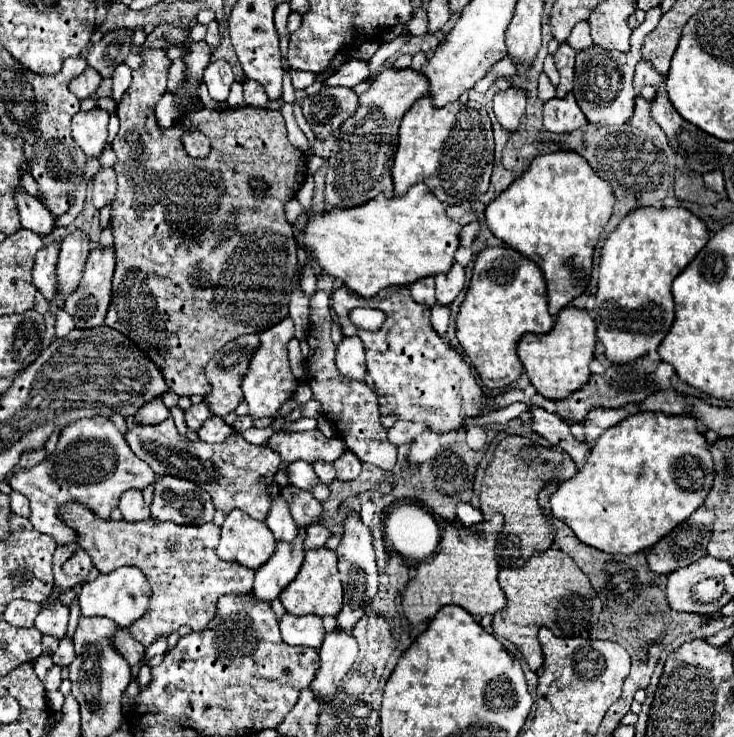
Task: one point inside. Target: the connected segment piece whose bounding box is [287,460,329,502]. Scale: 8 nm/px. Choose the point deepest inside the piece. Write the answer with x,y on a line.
301,474

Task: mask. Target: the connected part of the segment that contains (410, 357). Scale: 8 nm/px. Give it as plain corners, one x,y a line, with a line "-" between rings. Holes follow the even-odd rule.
341,286
331,296
331,308
339,318
343,334
345,336
359,336
363,340
365,354
367,354
367,370
369,370
369,376
375,380
375,394
379,398
379,412
381,414
397,414
399,420
427,422
431,432
451,432
451,430
459,430
465,418
471,418
471,416
477,416
479,412
485,412
485,408
481,408
485,404
485,396
483,396
481,388
477,386
467,362
451,346
447,346
445,340
441,340
433,332
433,328
429,324
429,308
421,308
421,304
413,302
413,298
409,296
409,288
387,288
387,290
381,290
373,298
363,298
363,296
357,296
355,292
351,292
349,288
-
357,306
383,310
385,312
383,326
375,332
367,332
367,330
357,328
349,320
349,312

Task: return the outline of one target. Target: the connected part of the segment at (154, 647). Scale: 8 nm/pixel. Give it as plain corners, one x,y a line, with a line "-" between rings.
161,636
161,638
155,640
155,644
151,644
151,646
145,650
145,662
143,662
143,664
147,664
149,658
153,658
155,654
165,654
165,650
167,650
167,638

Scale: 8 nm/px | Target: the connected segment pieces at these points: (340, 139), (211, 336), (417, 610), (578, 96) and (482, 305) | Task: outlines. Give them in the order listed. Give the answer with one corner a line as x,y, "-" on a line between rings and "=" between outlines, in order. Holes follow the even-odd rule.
385,68
377,74
371,88
359,96
359,108
349,118
333,144
331,156
327,160
325,176
325,212
333,208
353,208
361,206
367,200
373,200
377,194
393,196
391,166
397,146
397,132
403,114
423,96
427,96
429,84
425,76
407,68
393,70
=
145,50
141,52
143,64
133,70
133,82
129,86
129,90
125,92
119,108
117,108
117,116
121,122
119,134
113,140
113,150
117,154
117,164
113,166
115,174
117,174
117,196
113,200
111,206
111,228
113,228
113,238
115,238
115,276
113,276
113,300
107,312
107,320
105,324
115,328
117,332
125,334
141,352
145,352
145,356
149,360
155,362
155,366
161,370
165,382
169,384
169,388
179,394
179,396
193,396
193,394
209,394
209,382
205,380
205,364
213,358
215,352
219,352
227,342
243,336
243,334
257,334
265,328
271,328
273,324
279,324
287,314
287,304
291,298
291,280
293,280
293,268
297,264
297,248
295,248
295,240
293,240
293,228
291,224
285,220
285,204
295,198
297,190
301,188
301,182
307,174
307,166
305,166
305,156
301,150
297,150
289,140
287,140
287,130
285,130
285,120
281,116
281,112
273,112
267,108
255,108
255,106
243,106
243,108
227,108
227,110
207,110
201,108
199,112
191,112
189,122
195,124
197,128
201,128
209,138
211,138
211,154
203,160
191,158
183,152
181,148
181,132
183,132
183,124
175,124
169,128
169,132
159,132
155,126
155,118
153,118
153,106
159,102
159,98
167,92
167,70
171,66
171,60
165,56
163,50
-
251,180
265,180
269,192
263,194
263,200
257,200
253,196
253,188
251,188
-
235,256
239,256
239,266
231,266
=
493,516
471,528
447,526
443,530
437,552
429,560
419,562
415,578
409,580
407,590
403,592
403,612
411,624
431,620
439,608
447,604
461,606
475,618
505,608
507,600
497,582
499,564
495,560
495,542
501,528
503,516
=
651,8
647,12
645,22
633,30
631,34
631,48
629,52
617,52
617,50
603,50
599,46
593,46
589,50
583,50
577,54
575,62
575,100
585,114
589,124
601,124
601,126
621,126
627,124
635,110
635,98
639,96
633,88
633,74
635,66
641,60
641,48
645,42
645,36
653,32
661,18
659,8
=
507,246
485,248
479,252
469,290
457,314
457,340
469,362
475,366
483,384
491,390
507,388
523,374
517,358
517,342
523,334
547,334
555,320
547,312
545,280
531,260

